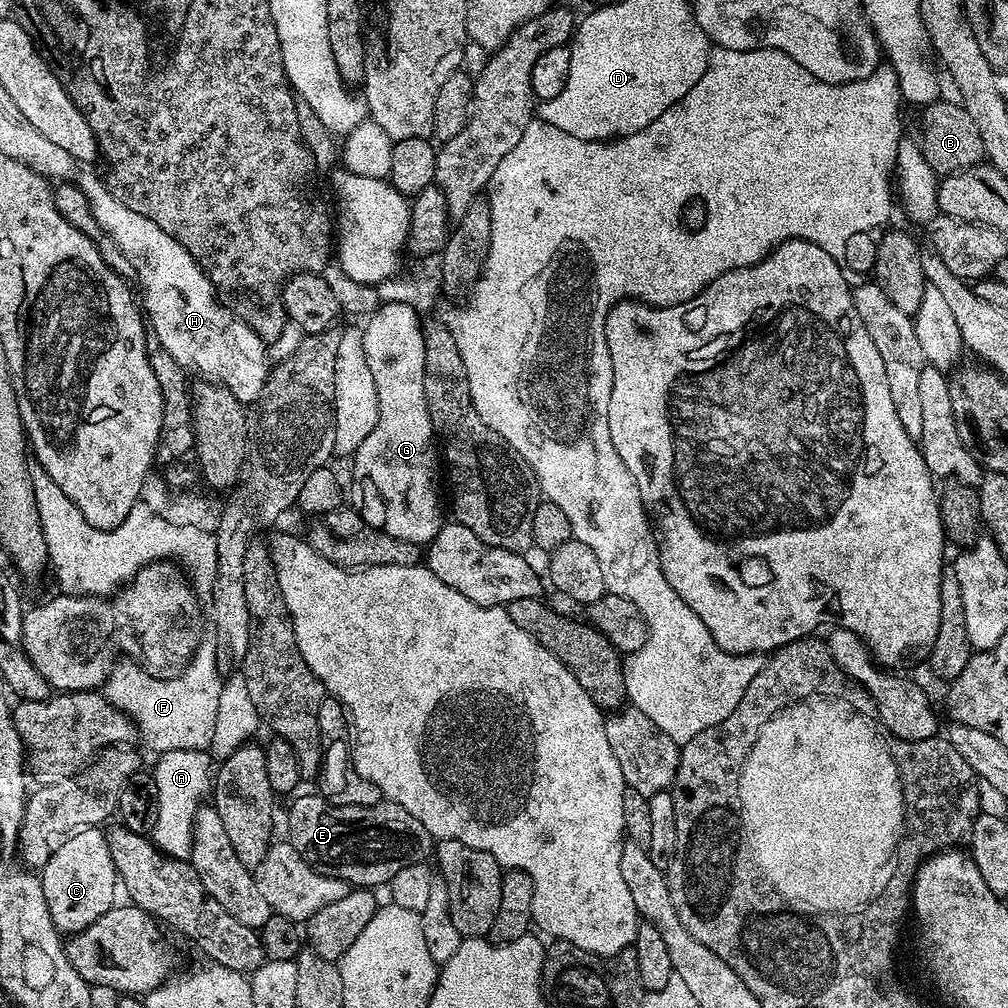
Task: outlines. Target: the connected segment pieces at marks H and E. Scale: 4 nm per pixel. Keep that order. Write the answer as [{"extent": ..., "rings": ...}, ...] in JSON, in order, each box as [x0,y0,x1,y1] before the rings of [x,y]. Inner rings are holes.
[{"extent":[78,177,270,405],"rings":[[[79,177],[78,183],[90,202],[98,226],[102,226],[118,250],[122,250],[127,267],[136,271],[144,287],[142,308],[151,332],[158,334],[158,342],[166,346],[177,362],[189,369],[197,368],[201,377],[224,385],[244,405],[255,403],[270,371],[265,341],[216,299],[216,289],[208,273],[181,244],[166,234],[166,230],[130,210],[98,177]]]},{"extent":[287,795,434,886],"rings":[[[297,795],[288,808],[288,836],[287,843],[304,860],[315,862],[320,866],[333,864],[339,875],[352,886],[375,886],[389,883],[398,870],[411,864],[423,864],[433,855],[434,838],[414,818],[414,814],[406,814],[402,806],[391,802],[379,804],[341,804],[329,802],[323,795],[300,796]]]}]

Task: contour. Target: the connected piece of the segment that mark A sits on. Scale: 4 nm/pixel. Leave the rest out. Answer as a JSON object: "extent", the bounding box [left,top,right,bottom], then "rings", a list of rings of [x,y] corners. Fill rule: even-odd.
{"extent":[150,750,214,860],"rings":[[[170,750],[159,753],[154,769],[158,786],[158,818],[150,829],[150,839],[166,856],[188,860],[192,855],[192,827],[204,795],[210,792],[210,773],[214,764],[207,751]],[[212,763],[212,764],[211,764]],[[209,771],[209,772],[208,772]]]}

